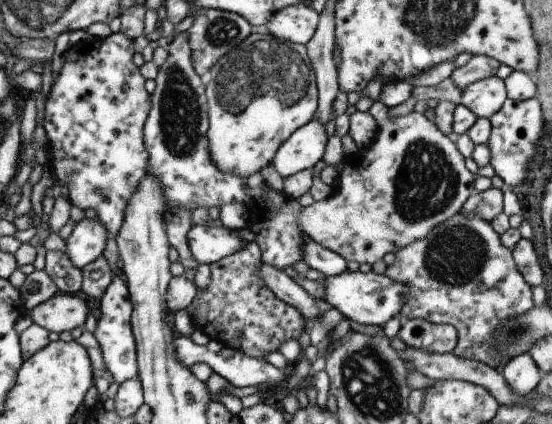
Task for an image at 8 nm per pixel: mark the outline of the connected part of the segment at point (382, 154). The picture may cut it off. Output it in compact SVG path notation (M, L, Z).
M379 100L373 101L368 114L373 118L373 120L375 120L375 124L377 124L375 140L373 140L369 146L361 147L351 156L345 157L341 165L341 171L339 171L339 175L336 177L330 195L318 202L311 202L309 206L301 207L301 212L297 214L299 230L301 230L310 241L319 244L319 246L323 246L323 248L327 248L327 250L335 252L346 262L354 261L357 262L358 265L362 263L372 265L374 262L383 259L383 256L386 254L395 254L399 252L401 248L406 248L409 244L413 244L415 240L425 238L427 232L431 231L431 228L435 228L435 226L442 224L445 220L451 218L451 216L459 213L465 200L475 192L474 180L476 176L471 174L471 172L465 168L463 156L459 154L459 150L455 147L454 137L441 134L432 122L429 122L429 120L427 120L423 114L419 114L419 112L411 111L405 115L390 119L388 117L388 110L389 108L383 106Z

